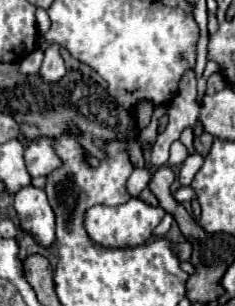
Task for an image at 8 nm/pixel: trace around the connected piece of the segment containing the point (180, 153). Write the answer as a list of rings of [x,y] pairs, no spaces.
[[[173,141],[171,151],[169,151],[169,165],[181,165],[187,157],[187,149],[181,141]]]

